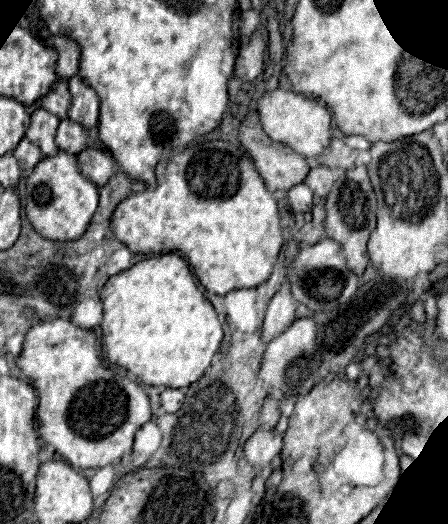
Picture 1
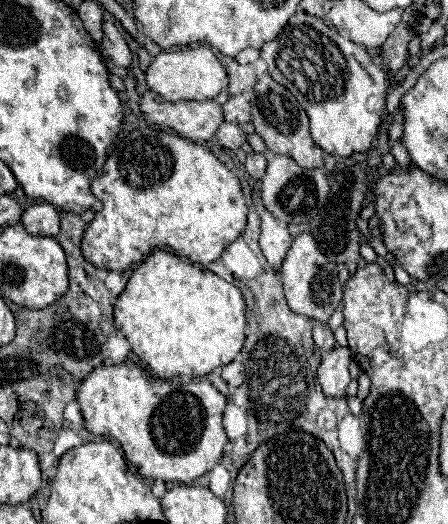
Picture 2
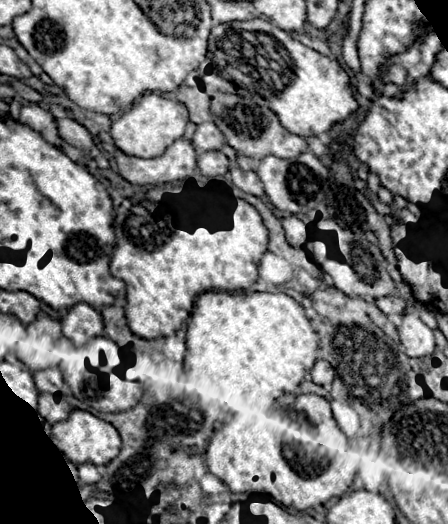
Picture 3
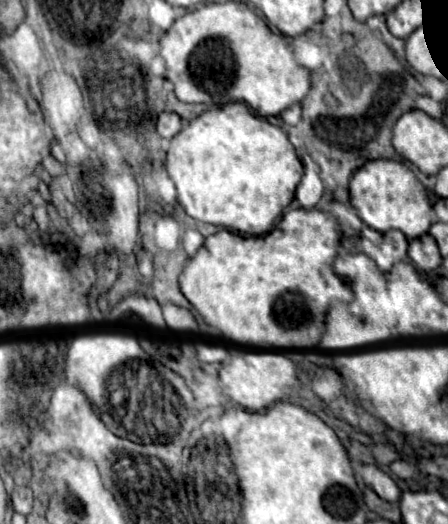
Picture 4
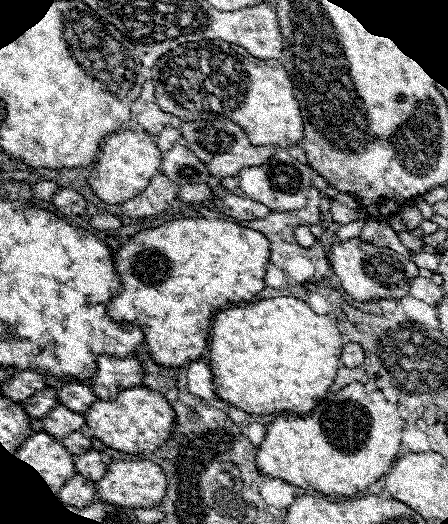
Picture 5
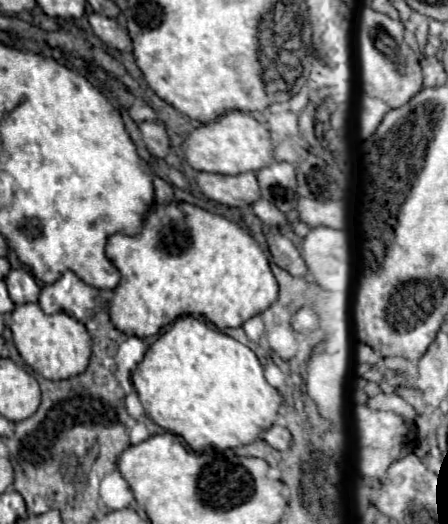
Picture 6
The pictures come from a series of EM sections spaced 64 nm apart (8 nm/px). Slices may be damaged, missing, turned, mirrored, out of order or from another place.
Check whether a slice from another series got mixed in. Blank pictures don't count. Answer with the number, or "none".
none

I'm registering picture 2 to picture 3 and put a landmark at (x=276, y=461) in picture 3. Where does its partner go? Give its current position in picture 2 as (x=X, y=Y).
(x=144, y=423)

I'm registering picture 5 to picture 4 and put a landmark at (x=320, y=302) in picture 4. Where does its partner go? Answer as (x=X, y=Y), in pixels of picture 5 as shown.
(x=130, y=290)

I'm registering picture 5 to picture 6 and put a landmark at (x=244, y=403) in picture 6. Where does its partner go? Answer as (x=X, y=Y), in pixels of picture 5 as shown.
(x=312, y=345)

